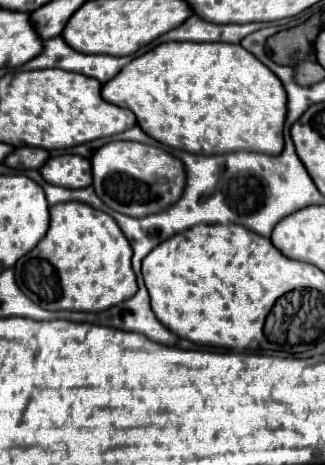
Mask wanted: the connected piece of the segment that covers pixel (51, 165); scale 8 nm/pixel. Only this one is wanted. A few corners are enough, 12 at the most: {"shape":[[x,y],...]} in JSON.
{"shape":[[83,156],[49,158],[43,180],[65,188],[91,186],[91,164]]}

